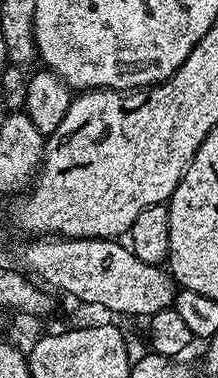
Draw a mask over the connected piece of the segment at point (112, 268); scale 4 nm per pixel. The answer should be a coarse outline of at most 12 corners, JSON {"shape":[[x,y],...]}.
{"shape":[[45,235],[29,271],[86,304],[149,318],[169,271],[117,239]]}

